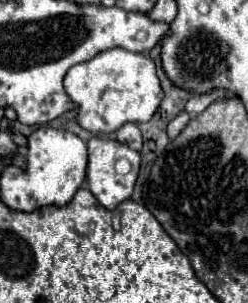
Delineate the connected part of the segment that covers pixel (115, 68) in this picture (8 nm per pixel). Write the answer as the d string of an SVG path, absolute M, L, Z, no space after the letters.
M121 47L107 49L85 63L77 63L67 71L63 85L77 107L77 123L91 133L113 133L125 123L149 121L163 99L155 63L147 55Z

